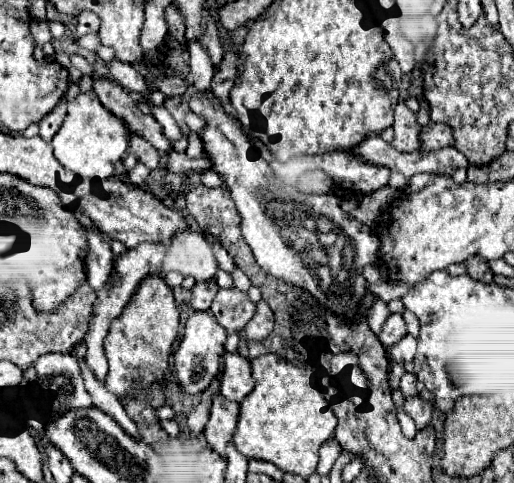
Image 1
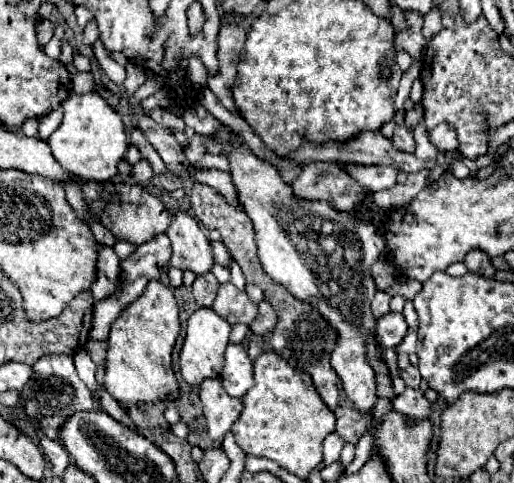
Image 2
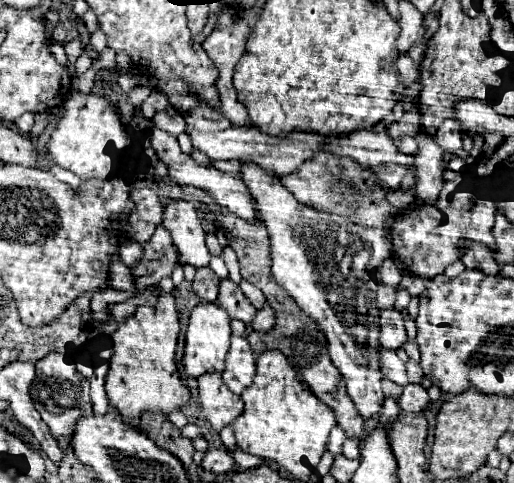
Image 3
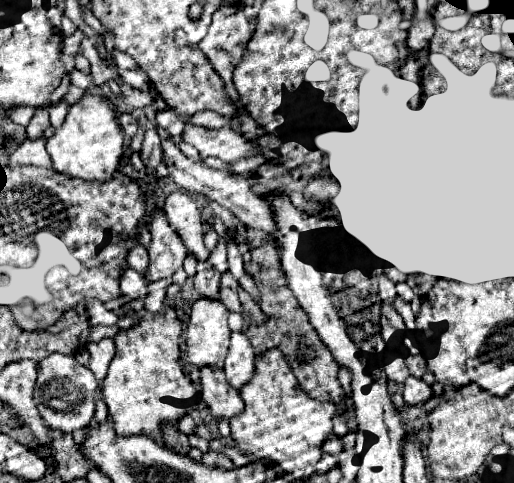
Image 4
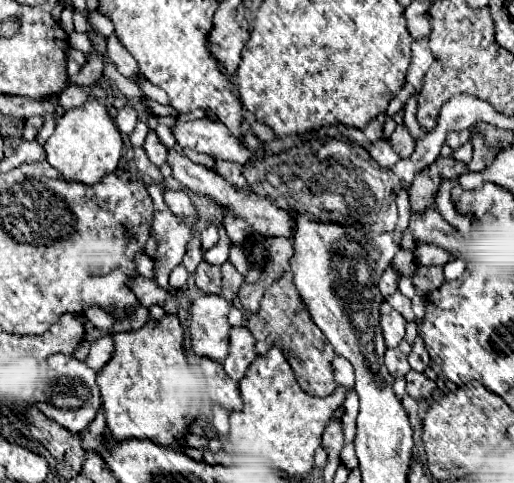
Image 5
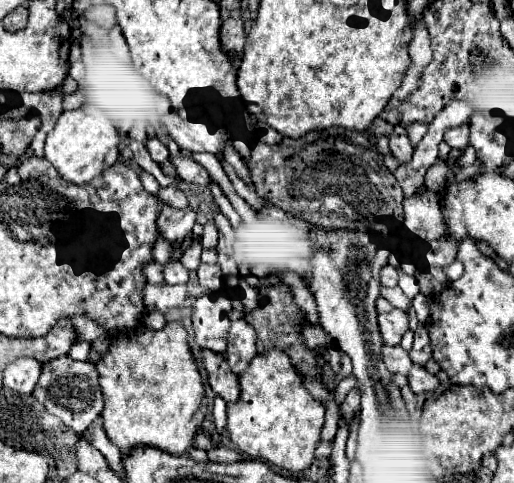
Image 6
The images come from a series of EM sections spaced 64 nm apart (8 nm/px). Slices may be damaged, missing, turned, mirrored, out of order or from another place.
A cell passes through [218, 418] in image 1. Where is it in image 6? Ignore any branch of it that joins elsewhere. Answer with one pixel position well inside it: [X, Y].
[226, 385]

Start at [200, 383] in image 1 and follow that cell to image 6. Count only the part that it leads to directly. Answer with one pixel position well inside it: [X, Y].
[211, 312]

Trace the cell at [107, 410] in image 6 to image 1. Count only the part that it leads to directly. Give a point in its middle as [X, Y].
[138, 344]

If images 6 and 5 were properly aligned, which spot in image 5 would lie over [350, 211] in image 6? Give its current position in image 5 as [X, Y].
[350, 211]

